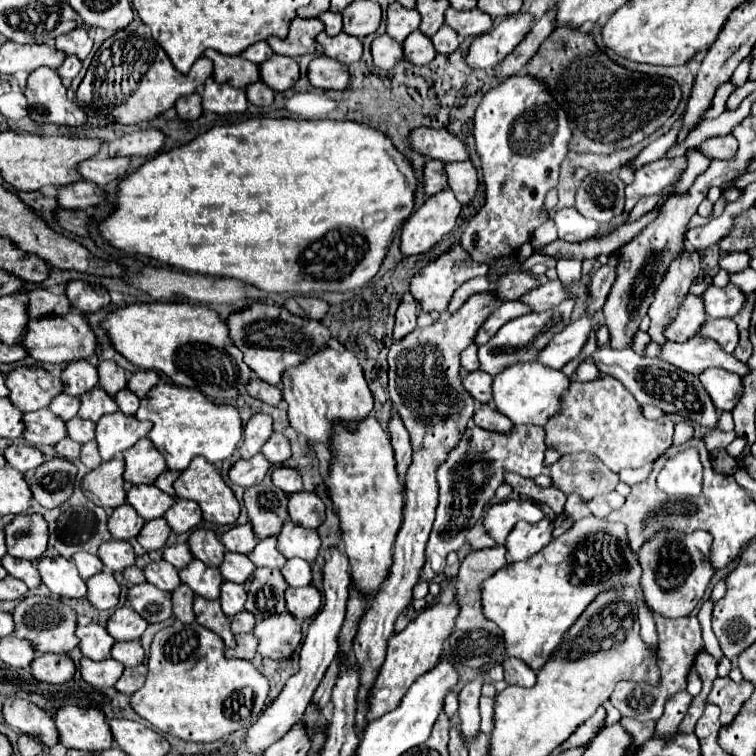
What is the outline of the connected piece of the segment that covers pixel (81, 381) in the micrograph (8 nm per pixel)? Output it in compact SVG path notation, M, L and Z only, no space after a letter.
M87 360L71 362L61 374L65 394L69 394L69 396L81 396L83 392L95 388L97 386L97 378L99 378L97 376L97 368L91 362L87 362Z

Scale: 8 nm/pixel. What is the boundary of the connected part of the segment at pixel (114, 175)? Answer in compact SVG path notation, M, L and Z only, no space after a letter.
M91 158L91 160L83 160L83 164L79 164L77 172L81 174L81 178L97 184L97 186L105 186L113 180L121 180L129 170L129 158Z

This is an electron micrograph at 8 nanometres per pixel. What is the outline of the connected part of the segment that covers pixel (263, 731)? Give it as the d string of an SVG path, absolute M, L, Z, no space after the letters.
M337 548L331 550L331 558L327 560L325 568L323 568L323 588L325 588L325 604L321 608L321 612L313 618L313 622L309 624L309 632L307 632L307 638L301 646L301 658L299 658L299 672L293 674L281 694L267 706L267 710L255 720L255 724L251 724L245 732L245 748L247 752L251 754L261 754L263 750L267 750L273 742L277 742L279 738L283 738L291 726L295 722L301 720L305 708L309 706L311 698L313 698L313 692L317 690L325 670L329 668L329 664L335 660L337 652L339 652L339 646L337 646L337 636L341 632L341 624L345 620L345 604L347 604L347 586L351 582L351 576L349 576L349 562L347 562L347 556L341 554Z

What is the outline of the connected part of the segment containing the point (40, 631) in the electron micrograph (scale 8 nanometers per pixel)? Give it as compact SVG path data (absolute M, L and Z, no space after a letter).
M27 596L17 604L17 608L13 612L13 618L15 618L15 636L31 642L35 652L67 654L79 644L79 638L75 636L77 614L75 614L75 610L71 606L63 604L57 598Z

